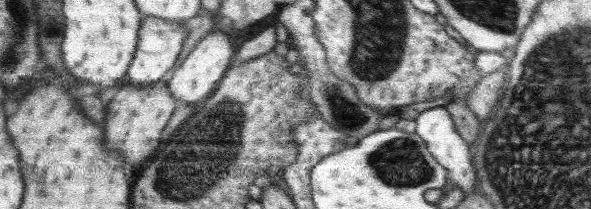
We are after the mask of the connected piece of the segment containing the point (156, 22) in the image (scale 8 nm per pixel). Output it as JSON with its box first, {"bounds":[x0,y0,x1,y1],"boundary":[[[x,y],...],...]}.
{"bounds":[126,17,189,87],"boundary":[[[143,17],[138,33],[137,49],[126,74],[129,77],[129,83],[137,87],[149,87],[160,81],[168,71],[175,67],[187,34],[189,31],[185,27],[185,22],[173,23],[159,17]]]}

